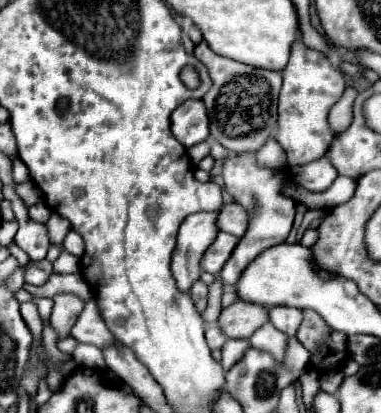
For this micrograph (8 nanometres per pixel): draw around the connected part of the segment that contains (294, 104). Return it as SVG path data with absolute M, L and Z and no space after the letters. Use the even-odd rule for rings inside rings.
M295 41L291 45L291 57L283 69L283 87L279 93L279 129L275 135L287 153L289 165L305 165L325 155L333 139L327 125L327 113L343 91L343 73L333 67L325 55L305 47L303 41Z

